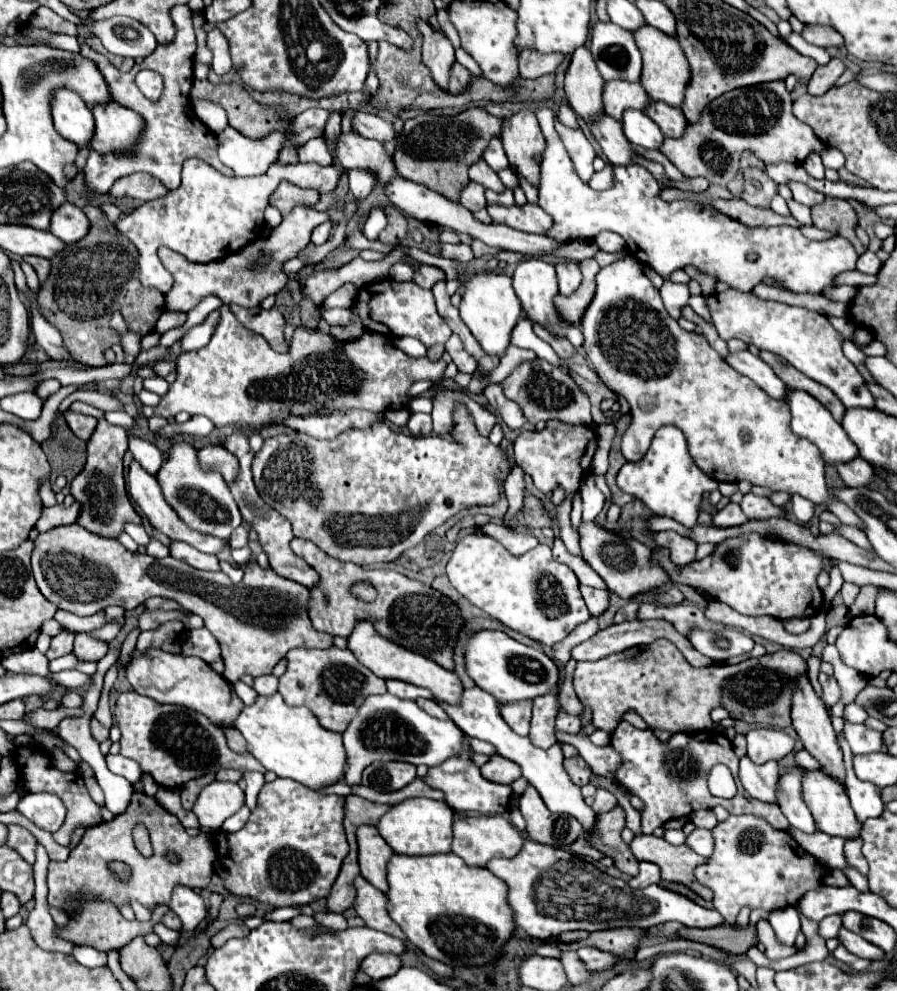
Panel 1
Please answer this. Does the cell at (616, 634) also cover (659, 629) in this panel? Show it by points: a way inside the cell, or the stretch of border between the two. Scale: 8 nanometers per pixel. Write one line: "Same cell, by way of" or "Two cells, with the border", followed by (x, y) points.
Same cell, by way of (620, 638)

